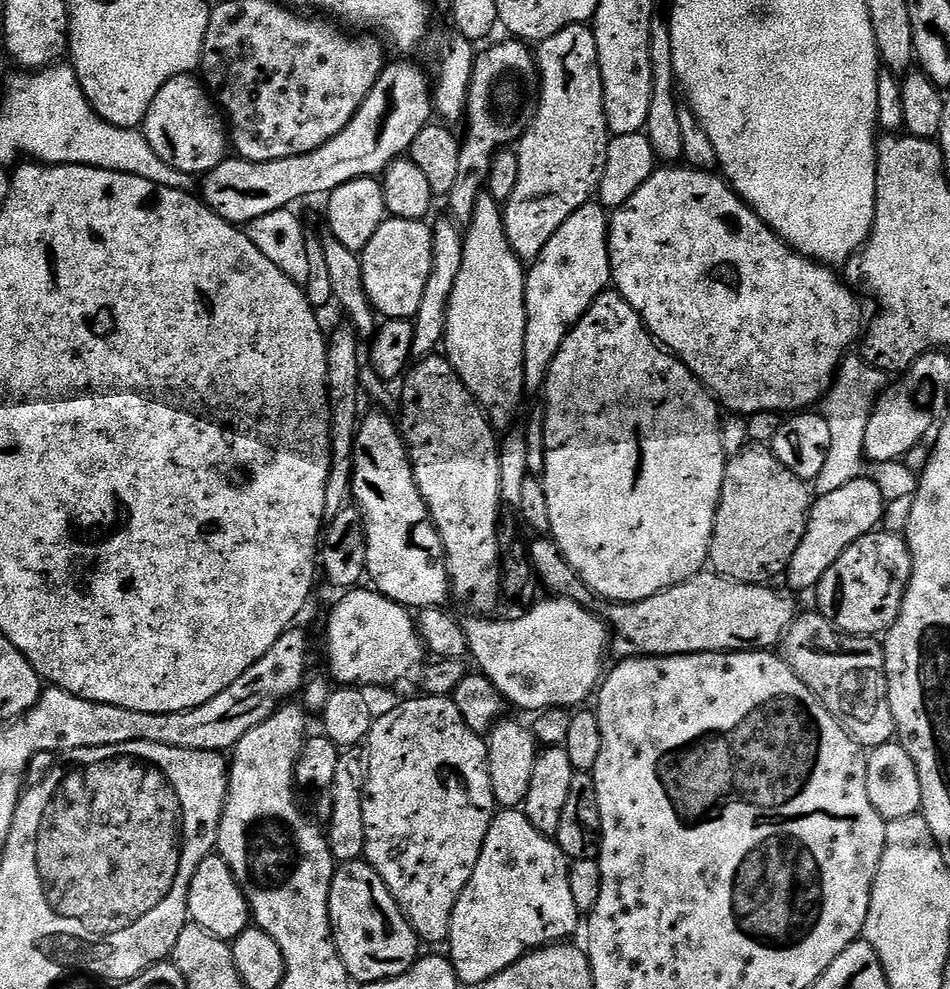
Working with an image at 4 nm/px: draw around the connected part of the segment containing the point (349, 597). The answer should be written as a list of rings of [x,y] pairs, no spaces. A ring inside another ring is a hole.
[[[357,586],[347,591],[340,602],[331,605],[329,612],[332,613],[324,632],[328,643],[326,668],[337,685],[392,684],[410,675],[415,668],[425,667],[426,649],[413,613],[380,592]]]

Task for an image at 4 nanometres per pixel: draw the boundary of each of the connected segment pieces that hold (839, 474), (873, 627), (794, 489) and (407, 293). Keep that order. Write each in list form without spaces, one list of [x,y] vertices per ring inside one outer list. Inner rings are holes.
[[[849,355],[841,364],[832,381],[832,387],[822,400],[822,415],[826,418],[826,426],[830,426],[830,454],[826,454],[826,462],[814,481],[816,496],[825,496],[834,490],[842,490],[846,482],[861,479],[860,463],[865,463],[866,460],[864,455],[866,422],[885,387],[885,373],[867,364],[859,355]]]
[[[877,530],[858,538],[858,542],[847,548],[842,558],[826,570],[814,589],[815,607],[840,632],[879,637],[887,633],[902,610],[912,573],[910,550],[903,535],[884,531]]]
[[[763,444],[747,446],[736,457],[729,459],[724,466],[722,478],[722,494],[718,502],[718,510],[714,518],[714,534],[708,551],[708,564],[711,571],[728,580],[737,580],[743,584],[771,585],[787,573],[790,558],[794,558],[794,550],[798,550],[798,542],[802,542],[802,534],[806,534],[808,511],[814,499],[809,485],[800,480],[772,453],[771,447]]]
[[[388,218],[359,253],[362,282],[372,307],[384,320],[412,320],[418,314],[432,265],[432,224],[424,220]]]

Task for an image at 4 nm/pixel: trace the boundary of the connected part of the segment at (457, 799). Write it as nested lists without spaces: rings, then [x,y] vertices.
[[[420,694],[417,700],[404,700],[397,708],[375,717],[372,729],[366,741],[366,783],[364,801],[362,802],[362,822],[366,822],[366,846],[363,859],[386,882],[390,894],[398,902],[402,914],[416,931],[417,937],[428,944],[443,945],[448,939],[450,922],[454,914],[454,906],[466,890],[466,882],[470,882],[470,874],[474,874],[474,866],[478,866],[478,854],[482,854],[482,842],[486,842],[486,834],[490,830],[490,822],[496,816],[498,805],[494,798],[494,790],[490,786],[490,770],[488,769],[488,745],[485,737],[479,732],[470,730],[458,714],[458,706],[447,696],[430,696]]]

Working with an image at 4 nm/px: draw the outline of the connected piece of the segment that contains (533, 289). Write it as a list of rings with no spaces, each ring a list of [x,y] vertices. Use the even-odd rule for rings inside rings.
[[[589,202],[583,204],[562,226],[558,226],[558,234],[546,242],[542,254],[531,261],[526,272],[524,282],[524,297],[526,298],[526,342],[524,343],[524,390],[525,393],[539,393],[544,387],[544,381],[548,378],[548,371],[558,354],[558,350],[564,345],[564,340],[570,334],[570,330],[583,318],[586,310],[596,299],[609,291],[612,284],[612,267],[610,266],[610,254],[608,253],[608,221],[609,213],[603,204]]]

